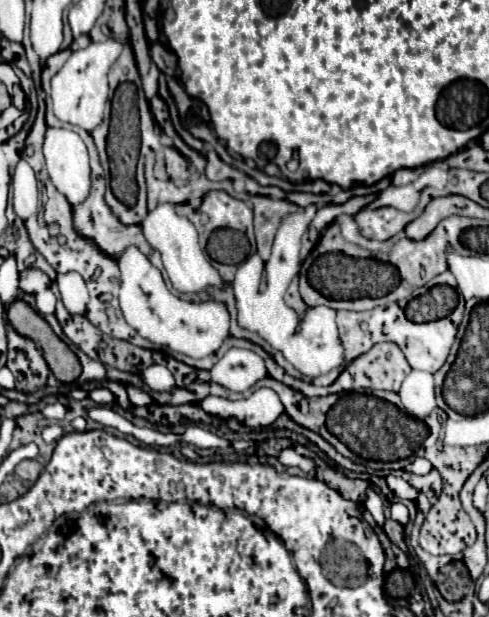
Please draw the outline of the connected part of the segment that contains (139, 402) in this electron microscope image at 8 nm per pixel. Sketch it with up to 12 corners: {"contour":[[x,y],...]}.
{"contour":[[127,386],[129,400],[135,406],[147,406],[151,396],[135,386]]}

